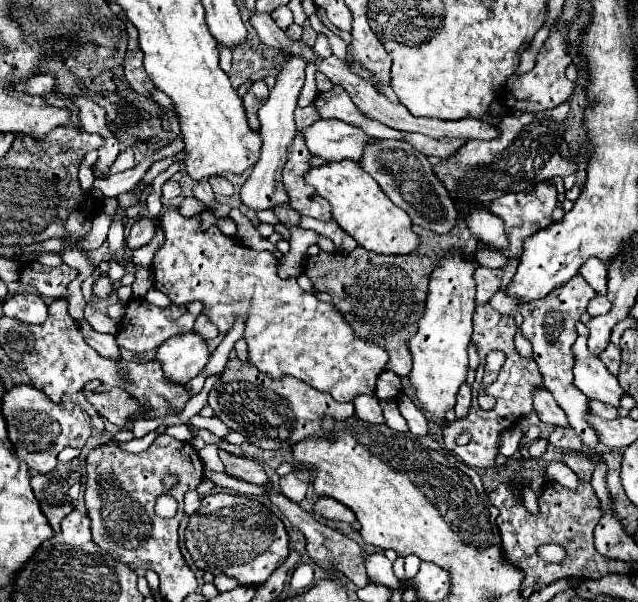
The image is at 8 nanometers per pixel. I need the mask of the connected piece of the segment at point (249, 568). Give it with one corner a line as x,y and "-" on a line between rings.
213,493
201,499
201,507
189,517
189,525
185,529
185,547
191,553
191,559
197,569
211,571
213,575
231,575
239,579
241,585
261,585
269,579
269,575
287,559
289,555
289,537
281,523
281,519
263,503
227,495
227,493

